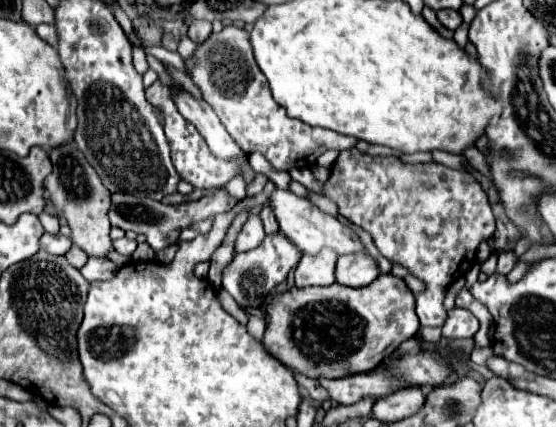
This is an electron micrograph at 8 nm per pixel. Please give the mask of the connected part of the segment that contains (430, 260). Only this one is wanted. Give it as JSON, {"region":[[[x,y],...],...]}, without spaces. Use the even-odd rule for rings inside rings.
{"region":[[[347,149],[339,153],[335,165],[331,167],[331,177],[325,183],[325,195],[337,203],[339,213],[345,219],[371,233],[383,257],[387,257],[391,263],[407,267],[425,283],[425,293],[415,295],[417,317],[421,327],[441,327],[447,317],[447,311],[443,309],[447,287],[459,277],[467,275],[475,263],[479,243],[489,239],[495,231],[495,217],[481,185],[471,175],[439,163],[407,165],[397,157],[373,157],[357,149]]]}

